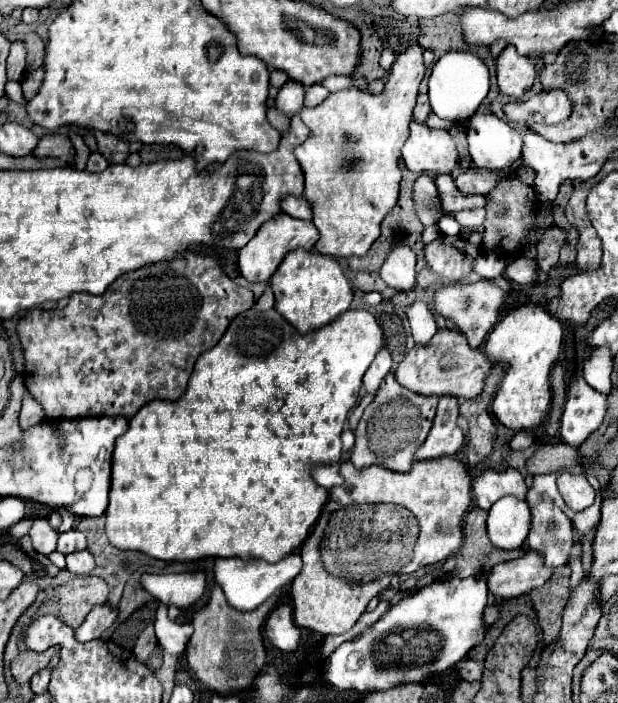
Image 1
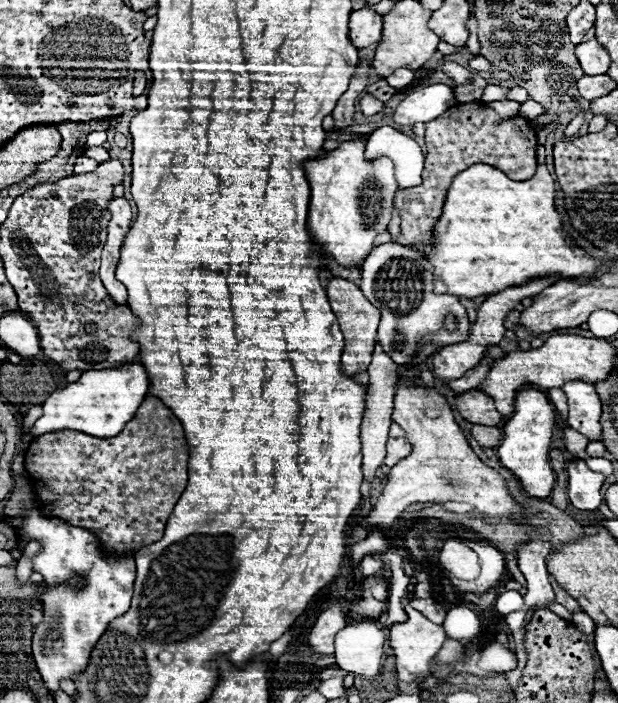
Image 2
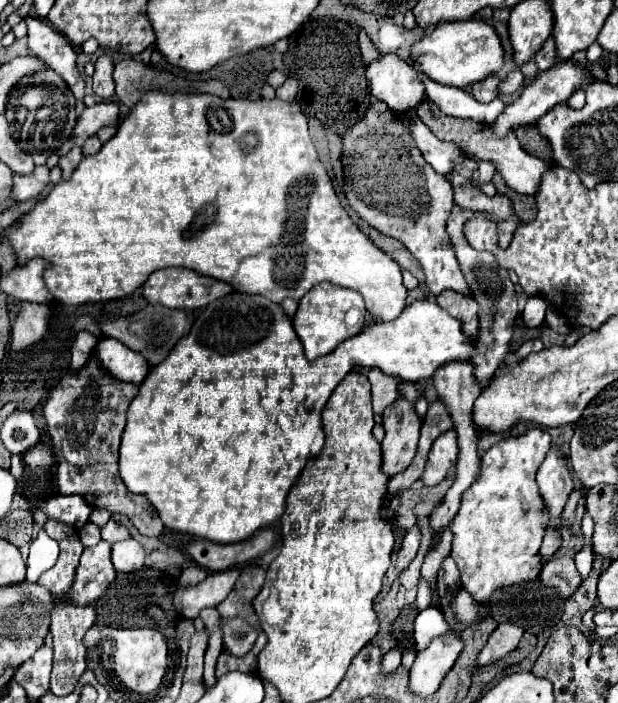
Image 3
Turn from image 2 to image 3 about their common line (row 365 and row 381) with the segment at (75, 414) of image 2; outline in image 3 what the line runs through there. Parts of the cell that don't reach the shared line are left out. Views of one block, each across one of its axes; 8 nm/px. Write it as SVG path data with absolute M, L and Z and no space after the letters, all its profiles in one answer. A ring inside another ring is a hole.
M102 338L96 344L94 352L102 360L102 366L110 372L110 376L124 382L140 384L150 370L148 360L140 352L130 350L128 346L114 338Z

